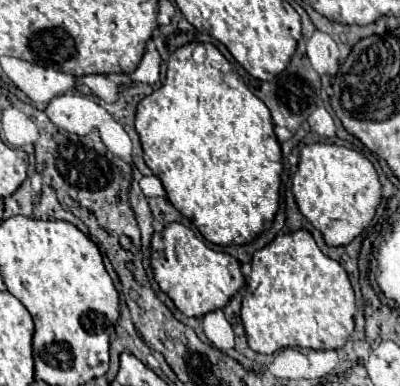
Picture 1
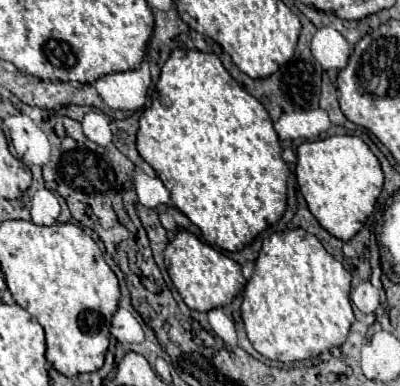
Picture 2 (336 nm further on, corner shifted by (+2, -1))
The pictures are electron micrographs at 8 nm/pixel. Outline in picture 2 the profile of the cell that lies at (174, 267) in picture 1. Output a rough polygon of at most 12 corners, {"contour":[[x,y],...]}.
{"contour":[[186,230],[164,250],[190,310],[226,306],[242,268]]}

